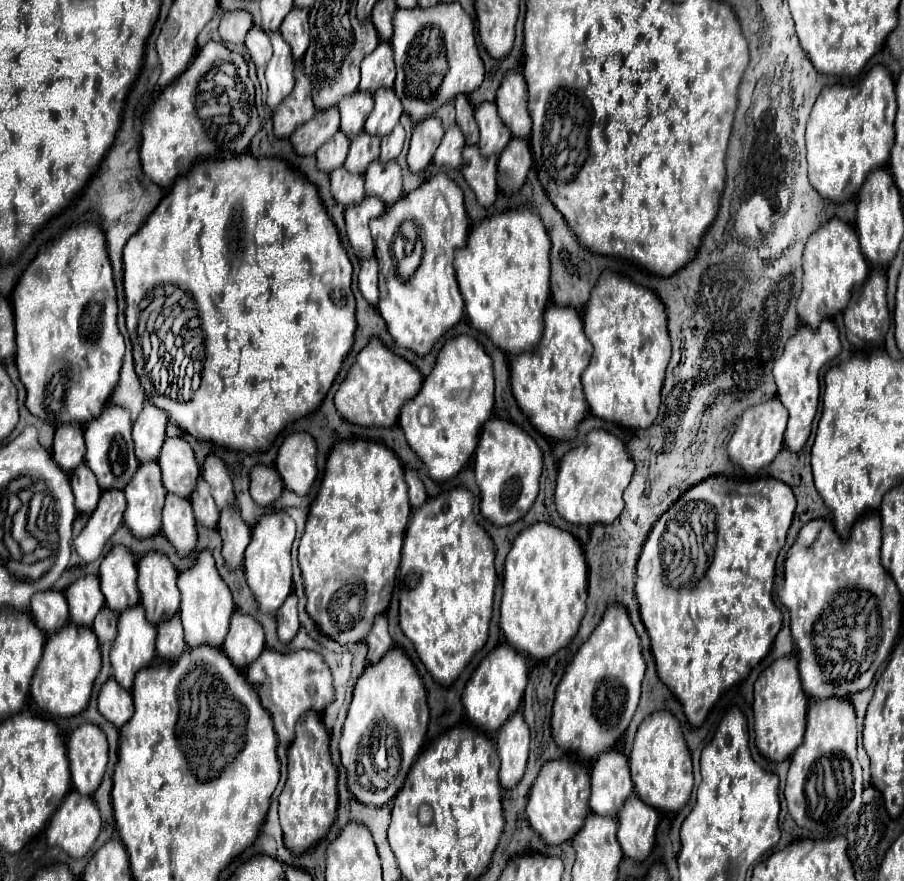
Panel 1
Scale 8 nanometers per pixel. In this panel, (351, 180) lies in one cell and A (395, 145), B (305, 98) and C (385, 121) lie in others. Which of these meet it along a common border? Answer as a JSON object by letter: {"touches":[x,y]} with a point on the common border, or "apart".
{"A":"apart","B":"apart","C":"apart"}

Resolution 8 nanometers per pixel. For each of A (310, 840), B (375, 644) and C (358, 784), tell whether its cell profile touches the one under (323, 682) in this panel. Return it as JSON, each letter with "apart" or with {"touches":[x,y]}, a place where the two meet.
{"A":{"touches":[299,719]},"B":"apart","C":"apart"}

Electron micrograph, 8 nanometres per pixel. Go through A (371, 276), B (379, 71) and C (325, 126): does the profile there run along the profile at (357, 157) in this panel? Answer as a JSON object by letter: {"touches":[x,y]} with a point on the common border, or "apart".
{"A":"apart","B":"apart","C":"apart"}

